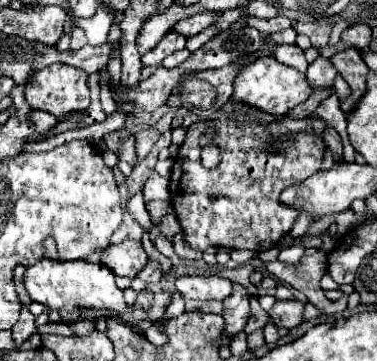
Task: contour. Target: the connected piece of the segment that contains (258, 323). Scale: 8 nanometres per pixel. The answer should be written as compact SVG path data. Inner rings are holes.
M250 297L250 319L248 319L244 331L252 333L256 329L264 329L266 321L268 321L268 313L260 307L260 303L258 303L256 297Z

